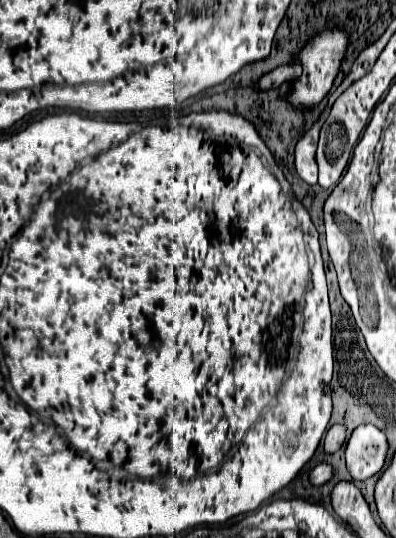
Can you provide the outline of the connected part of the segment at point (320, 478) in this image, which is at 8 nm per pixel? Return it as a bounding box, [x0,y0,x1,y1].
[311,464,335,486]

